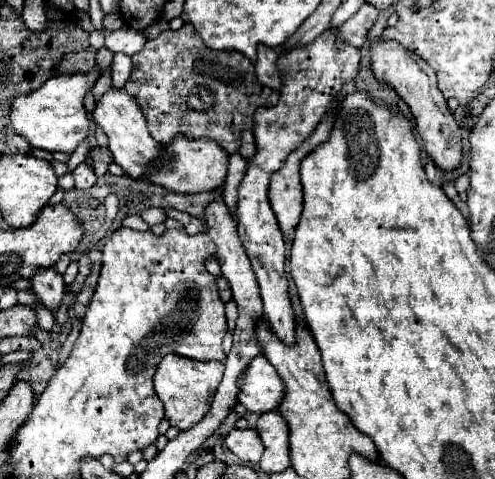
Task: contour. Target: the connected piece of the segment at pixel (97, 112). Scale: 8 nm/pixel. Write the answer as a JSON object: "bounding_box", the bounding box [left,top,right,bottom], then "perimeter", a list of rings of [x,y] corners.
{"bounding_box":[90,87,160,179],"perimeter":[[[110,87],[98,101],[96,101],[96,107],[94,111],[90,113],[94,123],[108,135],[110,139],[110,151],[114,155],[114,161],[132,177],[132,179],[140,179],[152,159],[158,157],[160,153],[160,145],[150,137],[148,129],[146,129],[146,119],[144,119],[144,113],[142,109],[138,109],[138,101],[136,97],[130,97],[130,93],[126,93],[126,89],[116,89],[116,87]]]}

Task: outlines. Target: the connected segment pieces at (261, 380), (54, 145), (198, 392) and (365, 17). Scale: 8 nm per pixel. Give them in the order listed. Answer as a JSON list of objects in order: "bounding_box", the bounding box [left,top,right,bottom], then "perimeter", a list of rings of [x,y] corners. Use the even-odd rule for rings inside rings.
[{"bounding_box":[238,355,284,413],"perimeter":[[[258,355],[238,379],[238,401],[252,413],[274,411],[284,395],[284,383],[264,355]]]},{"bounding_box":[10,67,98,153],"perimeter":[[[98,67],[92,73],[76,73],[76,75],[58,75],[50,77],[42,87],[34,89],[34,93],[26,93],[26,97],[18,97],[14,101],[14,111],[10,113],[12,127],[22,135],[30,147],[44,149],[50,153],[62,151],[72,153],[88,135],[90,121],[84,109],[84,95],[98,79]]]},{"bounding_box":[154,353,224,431],"perimeter":[[[176,353],[166,355],[158,363],[158,369],[154,373],[154,389],[156,389],[156,395],[160,397],[160,401],[164,403],[166,419],[170,421],[170,425],[178,427],[180,431],[194,427],[210,411],[214,391],[220,385],[222,373],[224,373],[224,365],[218,361],[206,363],[206,361],[178,357]]]},{"bounding_box":[336,3,379,47],"perimeter":[[[364,3],[360,11],[350,17],[350,21],[336,29],[336,37],[354,47],[362,47],[366,41],[366,33],[372,29],[378,15],[379,11],[374,6]]]}]

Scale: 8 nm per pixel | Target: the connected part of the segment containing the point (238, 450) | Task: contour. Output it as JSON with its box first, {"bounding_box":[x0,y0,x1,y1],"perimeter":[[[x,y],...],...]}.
{"bounding_box":[224,429,262,463],"perimeter":[[[232,429],[224,439],[226,447],[242,461],[258,463],[262,457],[262,439],[254,429]]]}

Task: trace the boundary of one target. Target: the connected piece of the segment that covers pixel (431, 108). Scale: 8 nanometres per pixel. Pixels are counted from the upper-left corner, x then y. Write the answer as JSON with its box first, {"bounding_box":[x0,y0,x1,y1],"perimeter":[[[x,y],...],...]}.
{"bounding_box":[370,39,462,171],"perimeter":[[[370,39],[370,55],[372,55],[372,71],[378,77],[378,81],[384,81],[392,85],[398,95],[408,103],[408,107],[414,113],[418,133],[422,137],[424,149],[430,155],[430,159],[442,169],[450,171],[458,167],[462,159],[462,143],[460,143],[460,127],[454,121],[444,95],[436,87],[436,73],[434,69],[422,61],[416,53],[408,51],[404,45],[398,45],[396,41],[384,41],[384,39]]]}

